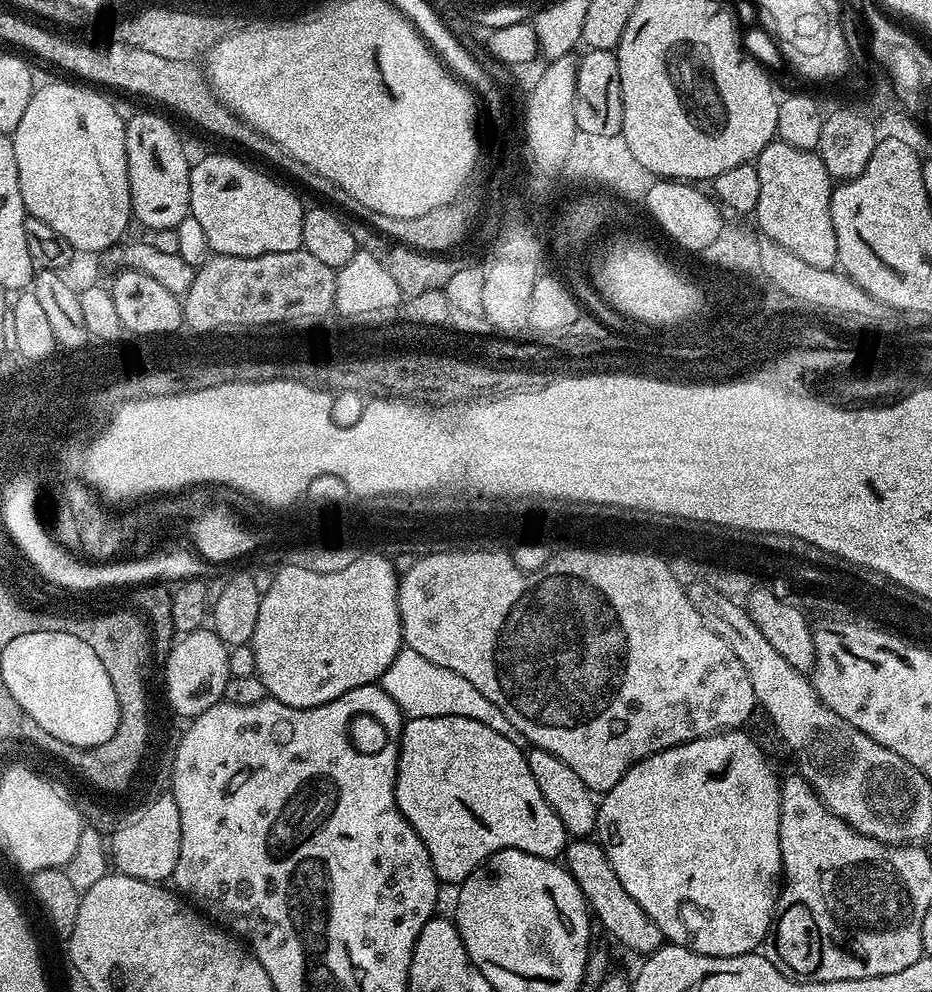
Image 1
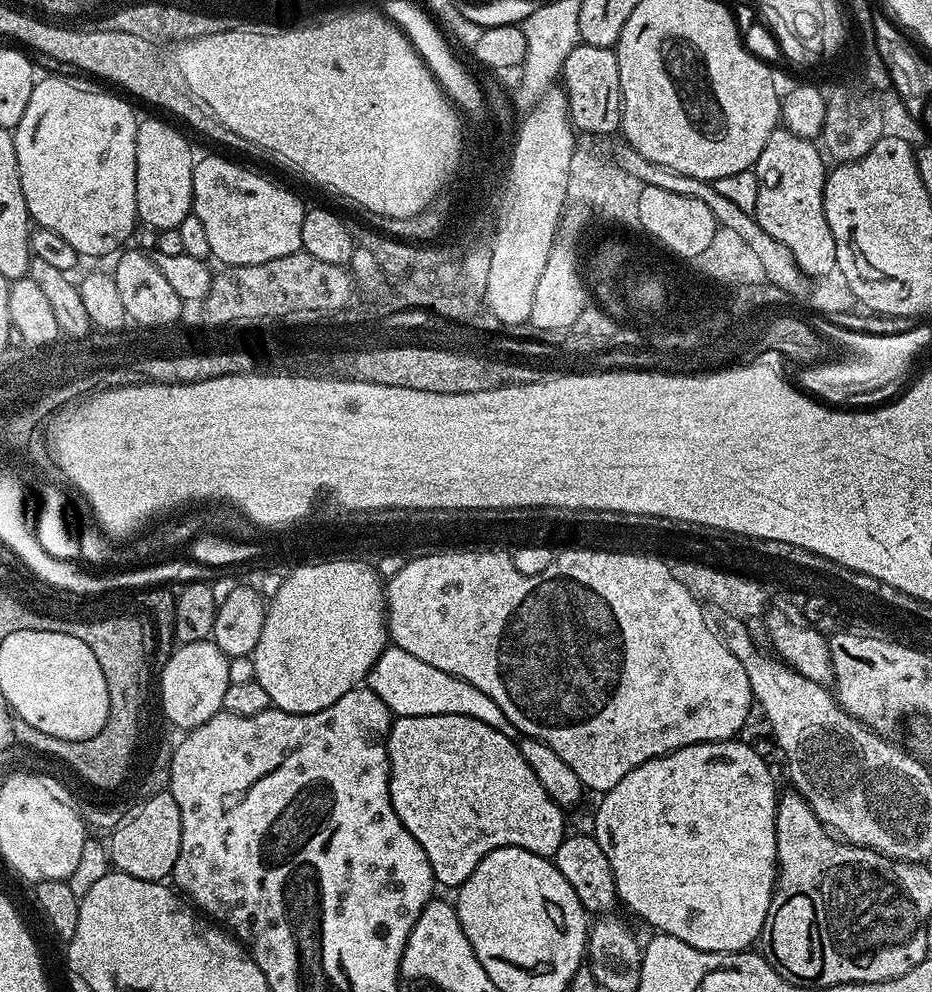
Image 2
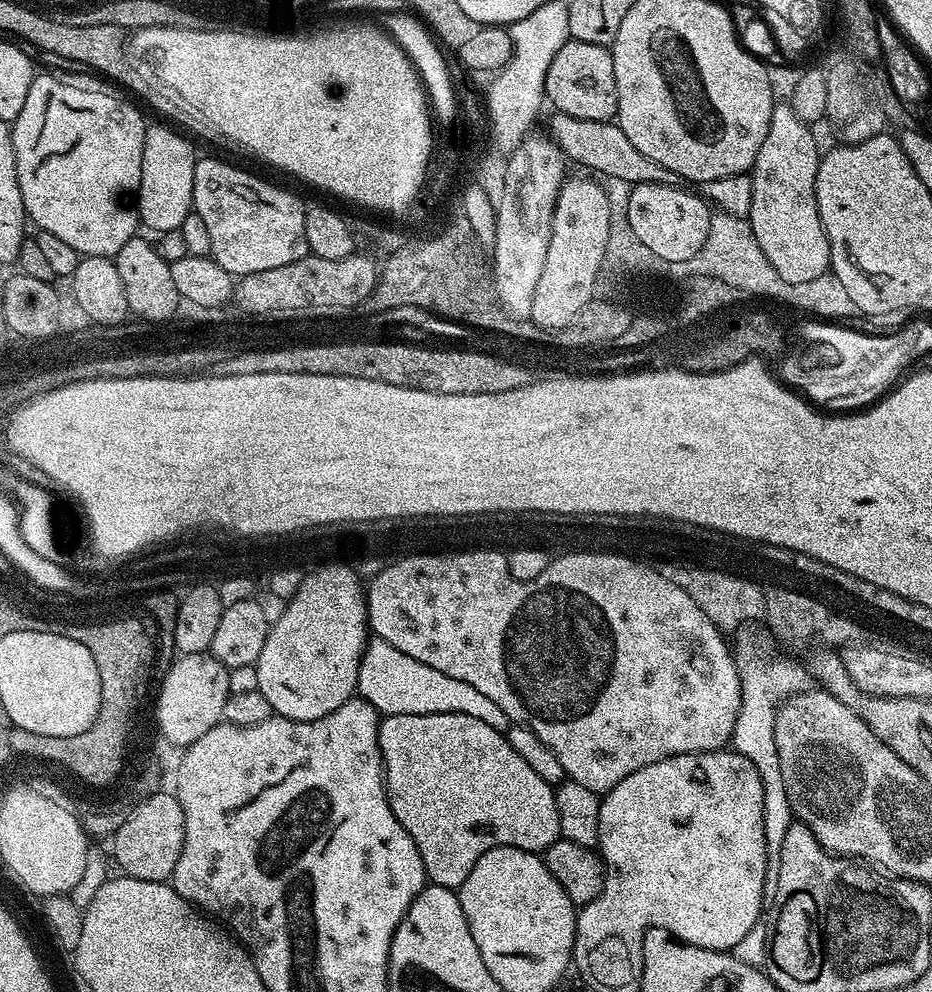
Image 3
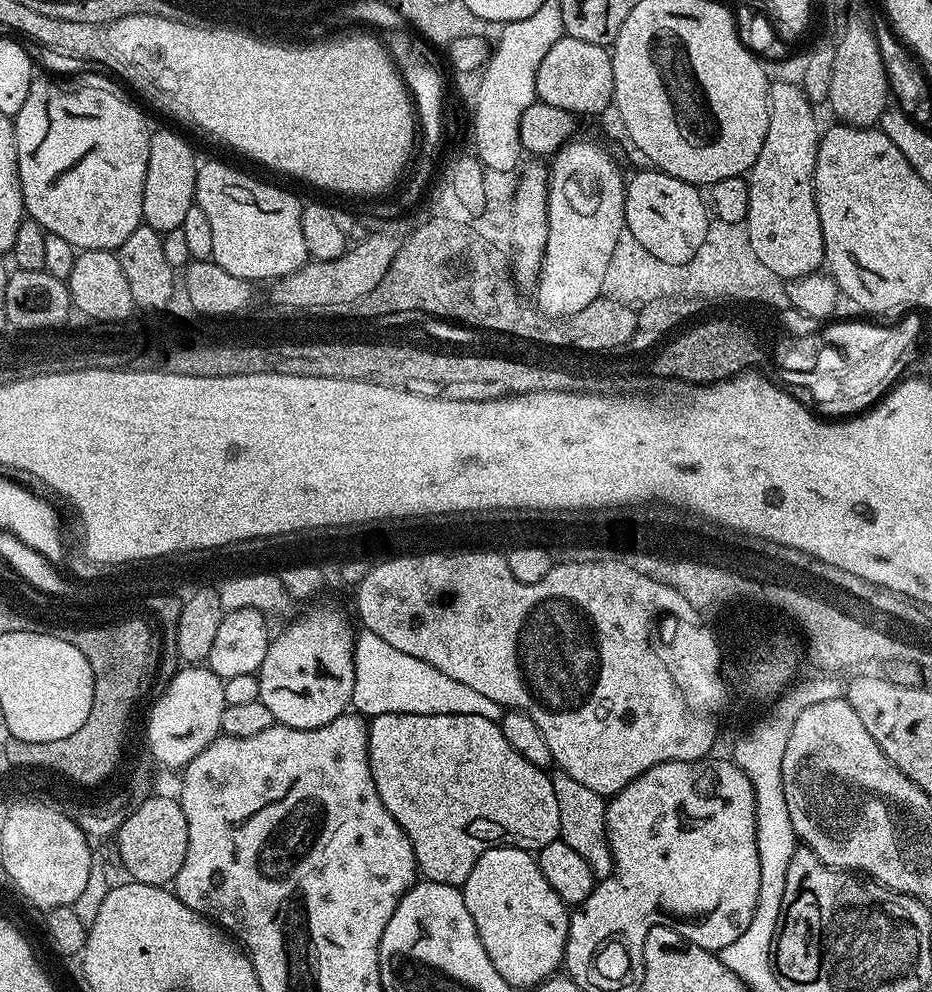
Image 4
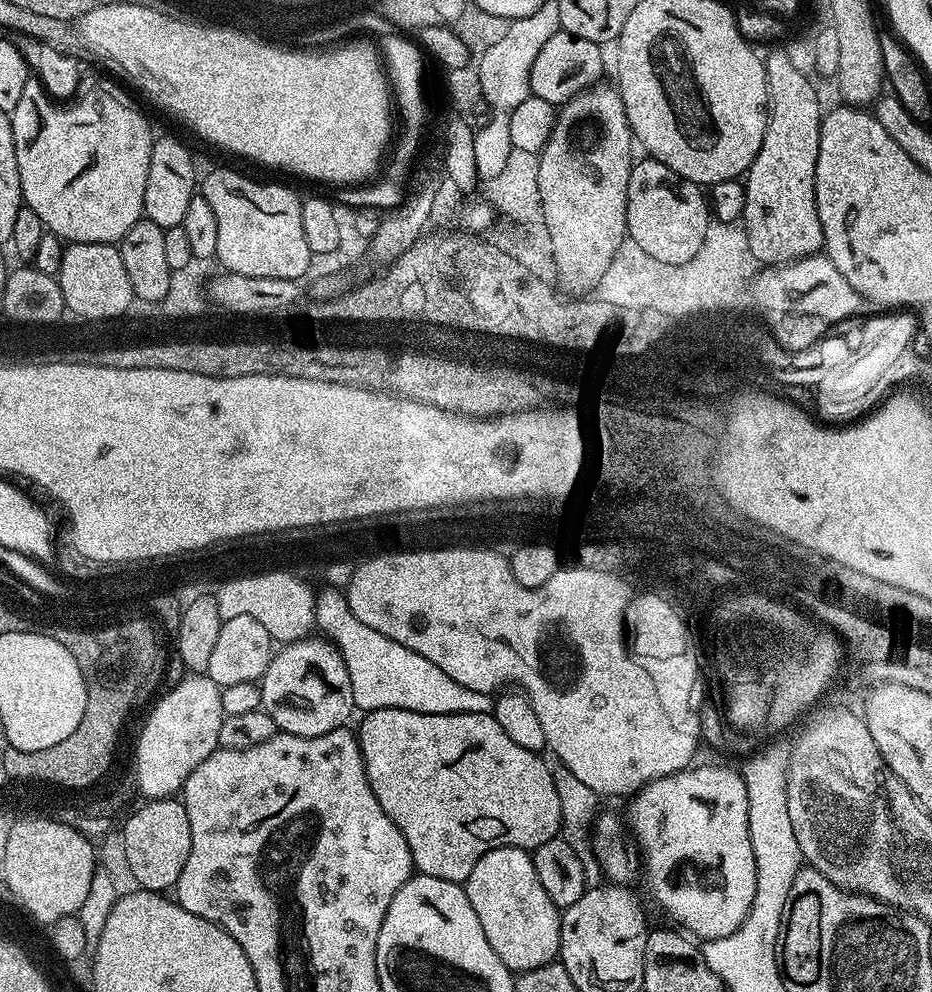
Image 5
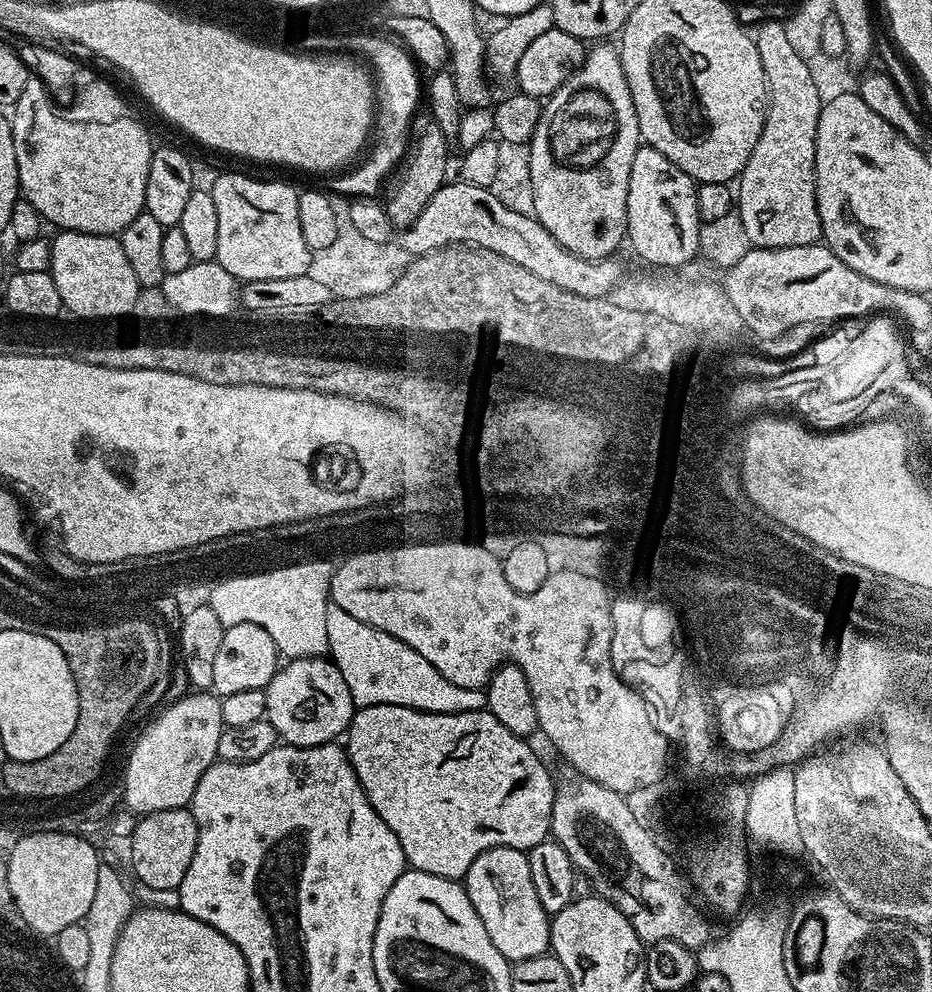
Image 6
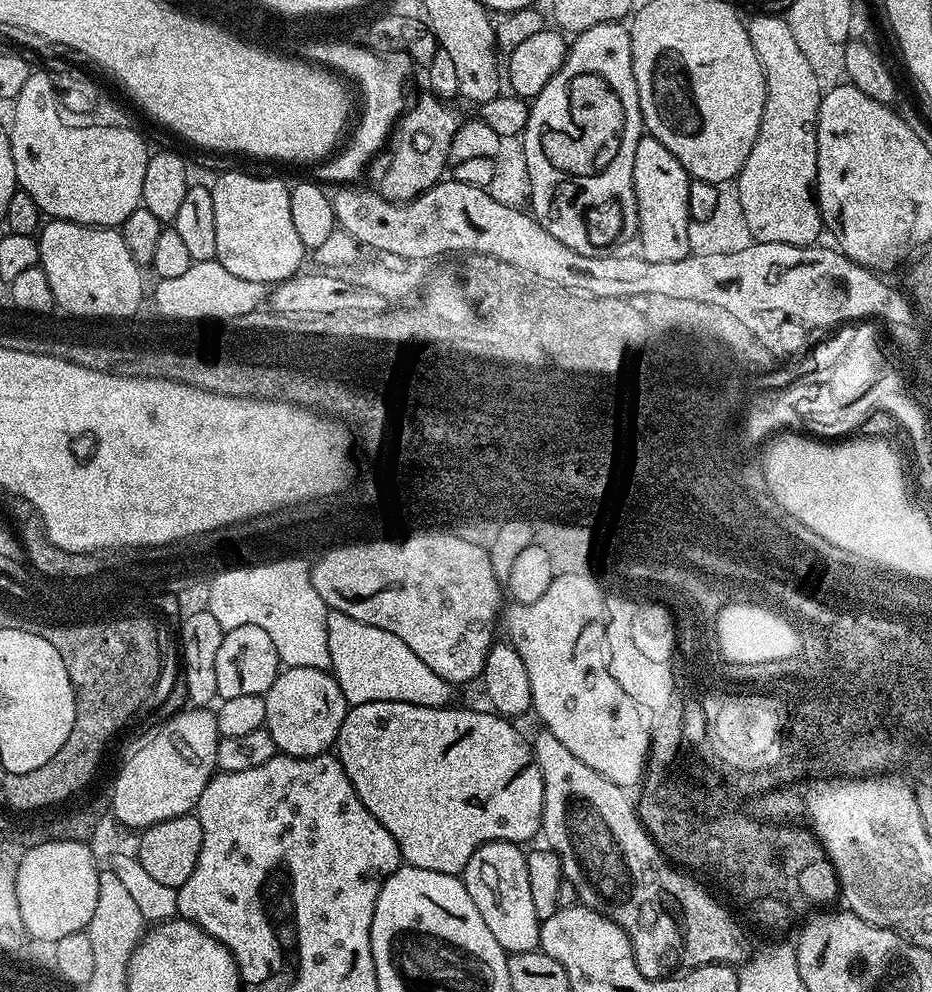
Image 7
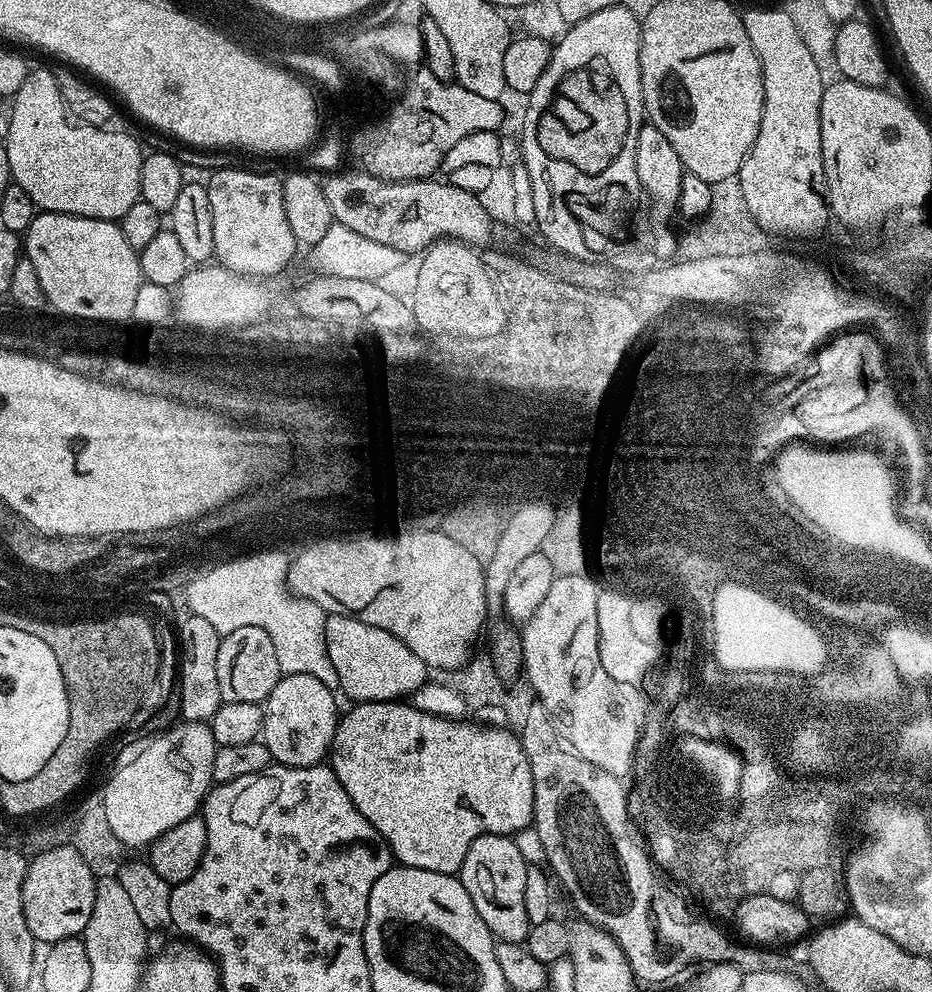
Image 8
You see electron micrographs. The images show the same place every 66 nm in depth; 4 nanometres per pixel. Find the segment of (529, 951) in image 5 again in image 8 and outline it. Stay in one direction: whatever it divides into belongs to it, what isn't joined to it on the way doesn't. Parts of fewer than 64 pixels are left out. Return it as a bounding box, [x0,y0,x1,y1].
[458,836,530,944]

